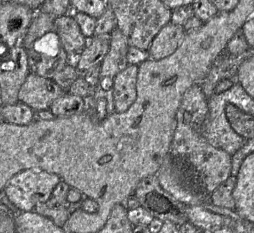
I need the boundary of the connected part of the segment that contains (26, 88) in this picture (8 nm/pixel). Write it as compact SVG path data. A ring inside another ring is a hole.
M30 72L19 90L18 100L30 106L34 111L45 110L49 109L53 101L65 92L52 79Z

